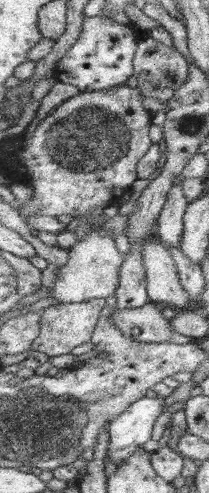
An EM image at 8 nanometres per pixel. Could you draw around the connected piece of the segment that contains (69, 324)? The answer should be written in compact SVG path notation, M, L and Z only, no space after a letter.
M96 299L89 302L57 304L45 308L41 321L40 337L34 342L33 349L48 354L48 357L69 354L84 342L91 343L103 310L107 308L106 300Z

